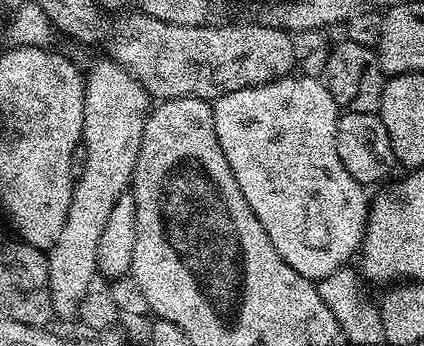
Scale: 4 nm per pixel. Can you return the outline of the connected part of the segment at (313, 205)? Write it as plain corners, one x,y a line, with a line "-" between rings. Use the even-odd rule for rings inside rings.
296,75
227,92
212,104
212,113
218,146
222,146
222,154
226,154
226,162
230,162
230,170
246,202
250,202
250,210
262,222
262,230
270,234
274,250
302,278
319,282
334,274
334,270
345,267
352,255
357,255
368,222
370,196
364,193
367,192
365,185
350,178
350,170
338,158
336,127
342,109
334,102
327,83
320,78

